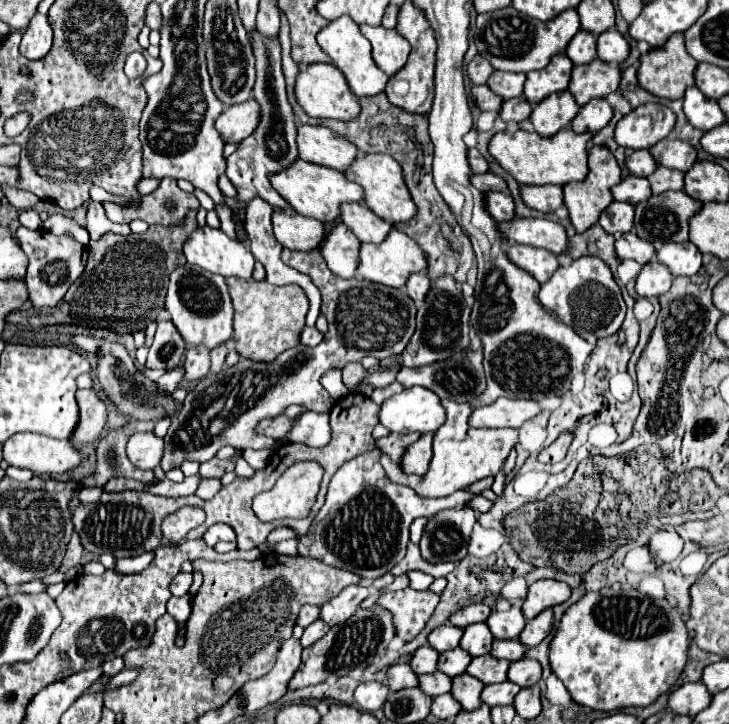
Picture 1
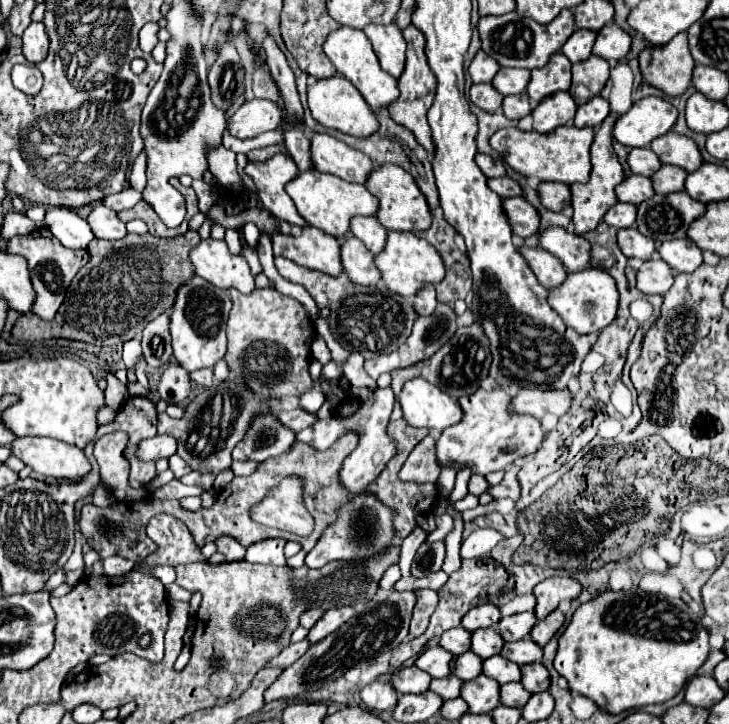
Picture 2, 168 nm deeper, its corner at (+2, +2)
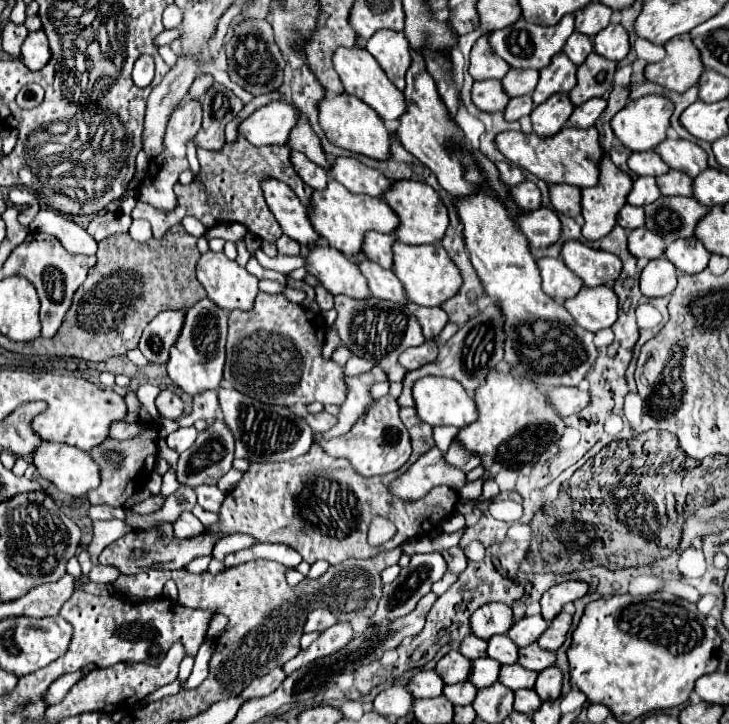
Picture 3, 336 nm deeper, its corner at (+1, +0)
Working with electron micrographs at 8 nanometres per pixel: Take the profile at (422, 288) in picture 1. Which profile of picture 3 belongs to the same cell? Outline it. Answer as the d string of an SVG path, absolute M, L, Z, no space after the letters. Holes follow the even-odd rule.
M433 306L433 308L417 308L415 310L415 316L417 316L417 320L419 320L419 324L421 324L421 328L423 328L423 336L425 338L431 338L431 336L437 336L441 330L443 330L443 326L447 324L447 314L445 314L445 310L443 308L439 308L439 306Z

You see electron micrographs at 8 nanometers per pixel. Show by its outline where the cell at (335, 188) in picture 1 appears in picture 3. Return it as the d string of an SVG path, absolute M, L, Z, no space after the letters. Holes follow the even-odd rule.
M329 180L325 190L313 190L311 204L309 204L309 220L319 236L323 236L333 248L337 248L343 254L357 254L363 244L363 234L367 230L377 230L391 234L395 230L397 216L387 206L383 198L371 198L365 194L351 194L345 186L339 186L339 182Z

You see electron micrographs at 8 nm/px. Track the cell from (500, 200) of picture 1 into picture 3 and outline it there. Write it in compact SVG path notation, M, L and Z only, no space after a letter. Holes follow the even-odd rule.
M543 206L537 210L527 210L519 214L517 224L533 248L545 248L557 242L561 232L561 222L557 214Z

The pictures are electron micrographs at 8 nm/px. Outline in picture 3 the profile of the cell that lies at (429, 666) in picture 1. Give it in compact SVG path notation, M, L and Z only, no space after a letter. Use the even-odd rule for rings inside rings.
M451 650L435 664L435 672L443 678L445 684L457 684L457 682L467 680L469 668L471 668L471 660L459 654L457 650Z

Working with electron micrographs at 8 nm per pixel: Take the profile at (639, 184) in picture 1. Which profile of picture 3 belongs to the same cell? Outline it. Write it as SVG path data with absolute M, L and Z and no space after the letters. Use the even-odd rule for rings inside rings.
M637 178L633 182L633 190L627 196L627 202L633 206L645 206L645 204L655 202L659 196L661 192L655 178Z

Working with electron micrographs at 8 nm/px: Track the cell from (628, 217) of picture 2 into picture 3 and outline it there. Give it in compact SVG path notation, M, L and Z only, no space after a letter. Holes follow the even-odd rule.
M625 204L617 216L617 224L621 228L625 228L627 232L631 232L633 228L641 228L645 222L645 216L643 216L643 208L637 208L637 206L631 206L631 204Z

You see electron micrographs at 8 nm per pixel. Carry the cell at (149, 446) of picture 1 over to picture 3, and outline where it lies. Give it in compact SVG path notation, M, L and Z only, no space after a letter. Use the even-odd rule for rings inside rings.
M189 426L189 428L179 428L179 430L175 430L175 432L171 432L171 434L167 436L167 446L173 448L173 450L177 450L177 452L181 454L183 450L187 450L187 448L193 446L195 438L197 438L197 430L195 430L193 426Z

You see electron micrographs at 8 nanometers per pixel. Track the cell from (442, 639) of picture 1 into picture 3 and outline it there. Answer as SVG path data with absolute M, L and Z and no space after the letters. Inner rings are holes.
M469 634L469 636L461 642L459 652L461 652L463 656L467 656L469 660L475 660L475 658L487 656L487 654L485 654L485 648L487 648L487 642L485 642L485 640L477 638L475 634Z

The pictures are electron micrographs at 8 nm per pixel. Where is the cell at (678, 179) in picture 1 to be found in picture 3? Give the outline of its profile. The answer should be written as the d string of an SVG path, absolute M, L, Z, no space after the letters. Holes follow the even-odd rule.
M669 170L663 176L657 176L657 186L663 196L691 196L693 178L689 178L681 170Z

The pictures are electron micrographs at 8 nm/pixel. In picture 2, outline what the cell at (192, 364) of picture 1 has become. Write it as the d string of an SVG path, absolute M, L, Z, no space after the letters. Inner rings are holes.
M178 364L168 366L166 372L162 374L156 390L160 394L160 398L168 404L182 404L188 394L190 394L190 374L184 372L184 368L180 368Z

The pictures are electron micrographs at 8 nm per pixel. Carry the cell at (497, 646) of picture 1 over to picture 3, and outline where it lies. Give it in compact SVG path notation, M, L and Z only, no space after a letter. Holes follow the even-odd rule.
M533 642L527 648L519 648L519 660L517 660L517 664L521 664L527 670L541 672L543 668L555 664L555 654L549 652L549 650L539 648L537 642Z

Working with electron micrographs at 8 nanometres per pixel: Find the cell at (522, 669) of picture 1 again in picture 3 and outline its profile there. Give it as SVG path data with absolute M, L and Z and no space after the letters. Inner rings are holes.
M549 666L539 672L535 682L535 692L541 700L555 700L561 694L561 670L557 666Z

